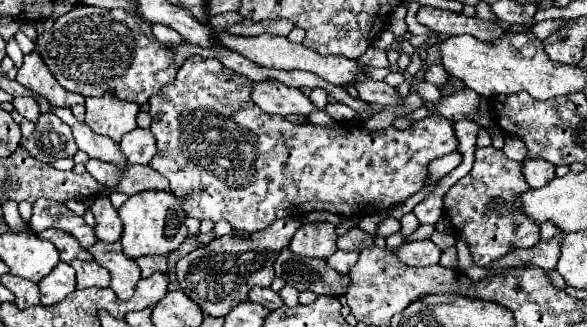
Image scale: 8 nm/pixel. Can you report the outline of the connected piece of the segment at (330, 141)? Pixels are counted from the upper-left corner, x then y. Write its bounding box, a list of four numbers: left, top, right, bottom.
[149,56,459,232]

